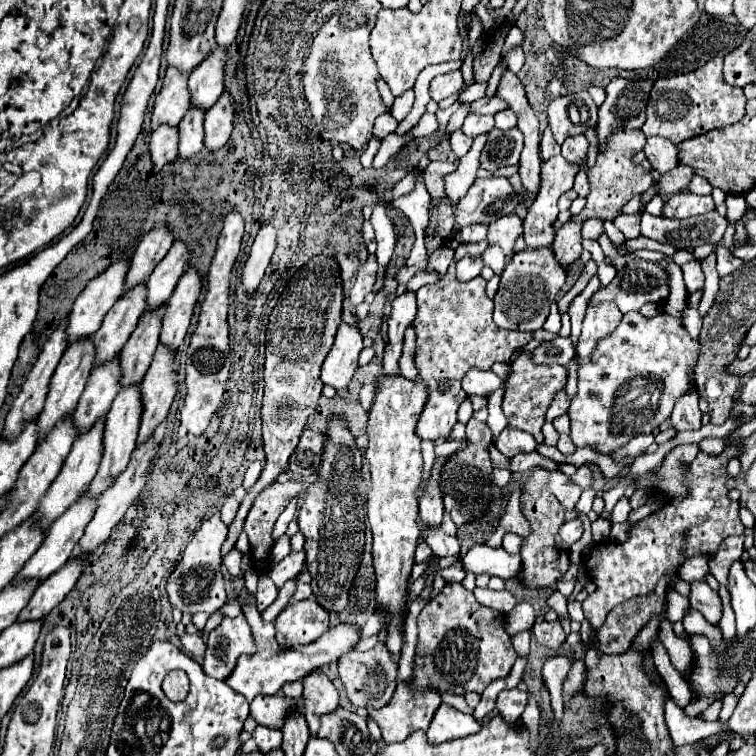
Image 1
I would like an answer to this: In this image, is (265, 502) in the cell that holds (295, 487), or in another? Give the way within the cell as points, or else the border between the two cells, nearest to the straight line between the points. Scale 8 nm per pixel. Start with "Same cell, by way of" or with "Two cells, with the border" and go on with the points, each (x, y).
Same cell, by way of (278, 492)

